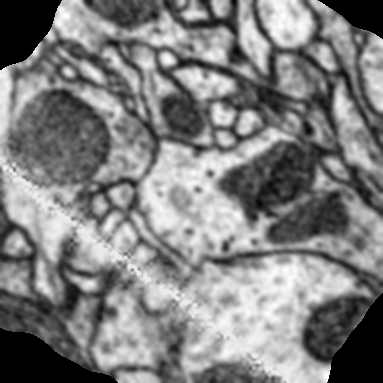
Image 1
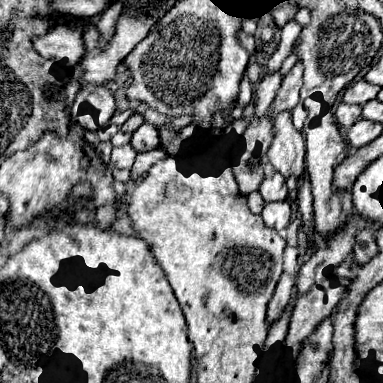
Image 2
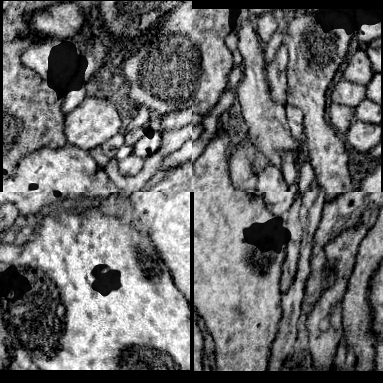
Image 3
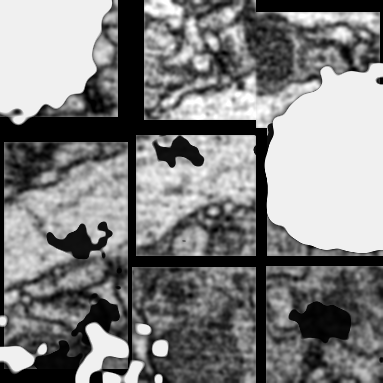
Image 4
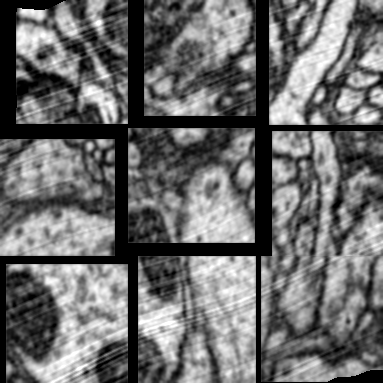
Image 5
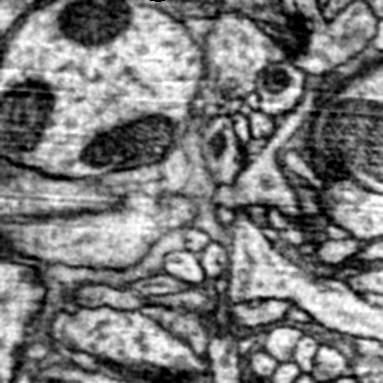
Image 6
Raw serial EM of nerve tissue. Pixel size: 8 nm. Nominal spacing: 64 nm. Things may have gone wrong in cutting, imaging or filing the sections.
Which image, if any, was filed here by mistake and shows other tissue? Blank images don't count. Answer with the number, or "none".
4

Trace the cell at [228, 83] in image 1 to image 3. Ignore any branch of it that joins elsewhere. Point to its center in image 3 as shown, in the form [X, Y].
[267, 122]

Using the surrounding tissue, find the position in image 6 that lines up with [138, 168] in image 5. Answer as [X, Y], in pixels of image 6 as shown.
[208, 145]

